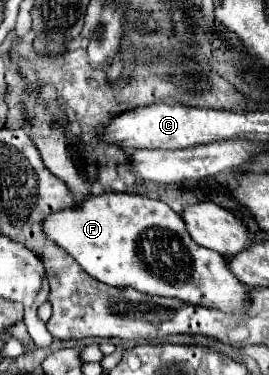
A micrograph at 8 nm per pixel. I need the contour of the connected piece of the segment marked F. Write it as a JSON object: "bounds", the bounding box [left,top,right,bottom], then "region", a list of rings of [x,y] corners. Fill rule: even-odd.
{"bounds":[43,193,249,313],"region":[[[129,193],[91,195],[79,207],[51,213],[43,227],[49,239],[105,285],[135,287],[225,313],[241,313],[249,305],[249,287],[233,275],[227,259],[213,249],[197,247],[181,215],[163,201]]]}

